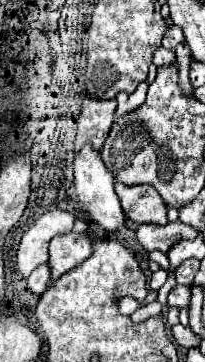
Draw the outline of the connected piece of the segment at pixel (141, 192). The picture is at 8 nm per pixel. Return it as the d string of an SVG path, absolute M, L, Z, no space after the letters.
M115 182L115 192L119 192L119 200L127 218L139 220L139 224L167 224L167 206L159 198L153 186L123 186Z

